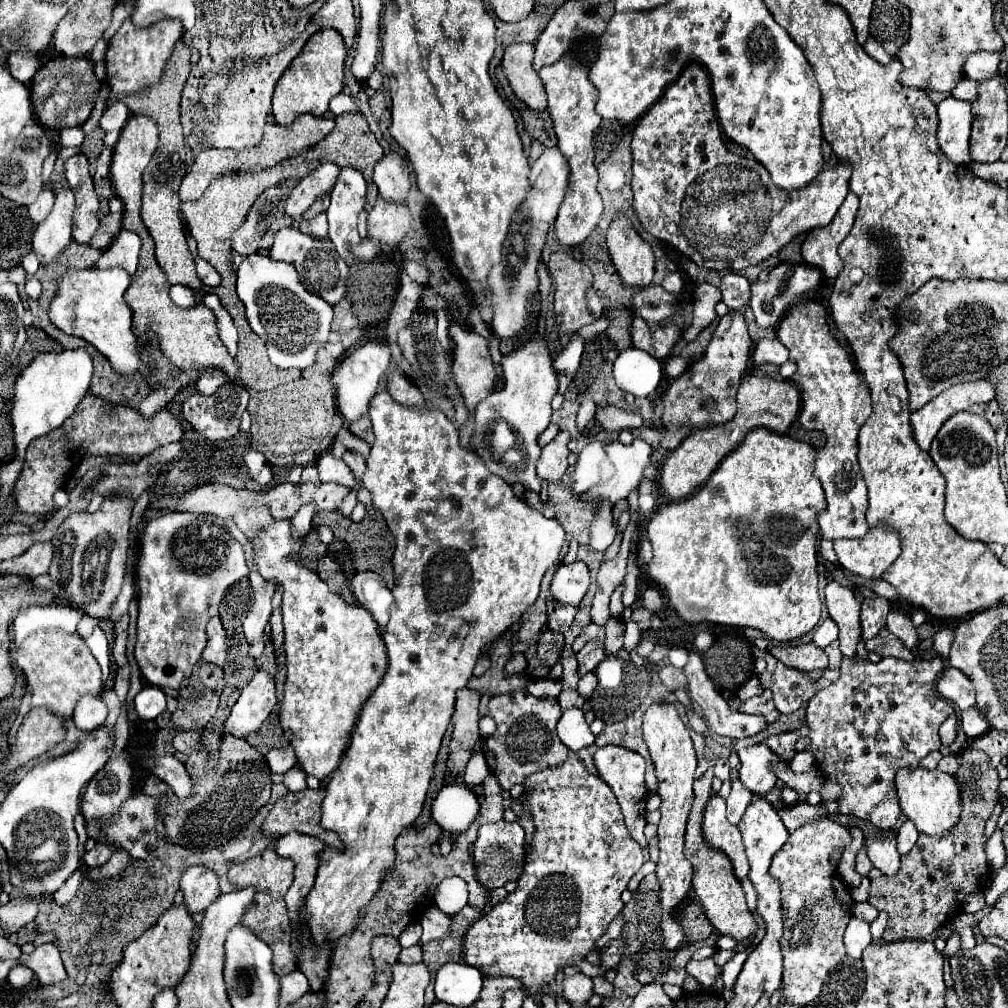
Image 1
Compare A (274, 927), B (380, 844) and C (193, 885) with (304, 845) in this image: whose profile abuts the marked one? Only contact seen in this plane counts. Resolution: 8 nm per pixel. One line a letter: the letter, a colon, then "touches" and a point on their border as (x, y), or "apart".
A: touches (291, 883)
B: touches (311, 887)
C: apart

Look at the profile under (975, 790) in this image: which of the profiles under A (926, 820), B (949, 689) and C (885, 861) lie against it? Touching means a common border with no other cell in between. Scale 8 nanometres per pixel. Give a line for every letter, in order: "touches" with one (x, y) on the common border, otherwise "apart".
A: touches (959, 813)
B: apart
C: touches (897, 871)

